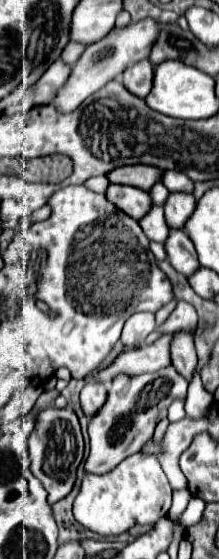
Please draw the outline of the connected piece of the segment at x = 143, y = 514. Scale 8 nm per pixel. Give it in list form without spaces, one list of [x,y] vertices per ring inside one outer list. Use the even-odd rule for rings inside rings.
[[[133,454],[109,474],[85,474],[81,490],[73,502],[73,516],[91,532],[101,536],[119,536],[135,524],[155,524],[159,518],[167,516],[171,492],[173,490],[159,460],[147,454]]]

